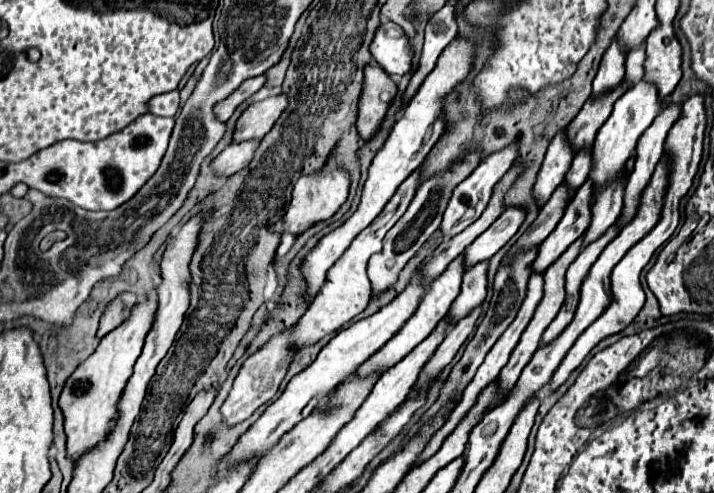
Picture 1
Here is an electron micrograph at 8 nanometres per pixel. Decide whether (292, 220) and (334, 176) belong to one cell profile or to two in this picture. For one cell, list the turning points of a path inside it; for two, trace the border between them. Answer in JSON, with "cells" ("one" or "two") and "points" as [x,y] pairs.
{"cells":"one","points":[[318,201]]}

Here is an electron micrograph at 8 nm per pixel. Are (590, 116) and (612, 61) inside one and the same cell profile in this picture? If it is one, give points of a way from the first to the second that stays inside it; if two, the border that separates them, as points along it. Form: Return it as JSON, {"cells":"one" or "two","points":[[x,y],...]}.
{"cells":"two","points":[[593,97],[598,97],[602,94],[609,93],[610,90],[617,89],[618,86],[620,86],[625,79]]}

